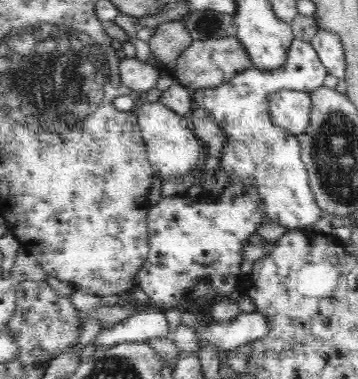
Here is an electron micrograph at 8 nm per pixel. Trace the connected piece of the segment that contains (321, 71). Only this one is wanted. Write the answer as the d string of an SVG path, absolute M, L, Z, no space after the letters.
M294 39L288 49L287 62L276 70L248 68L223 85L198 89L192 92L194 107L212 113L213 119L226 135L226 146L219 160L227 178L226 185L241 180L253 184L259 198L259 208L268 223L290 229L303 229L320 218L326 218L317 205L310 188L306 167L300 158L298 136L286 133L275 126L268 113L268 96L278 90L312 92L323 86L328 76L326 68L311 42Z

